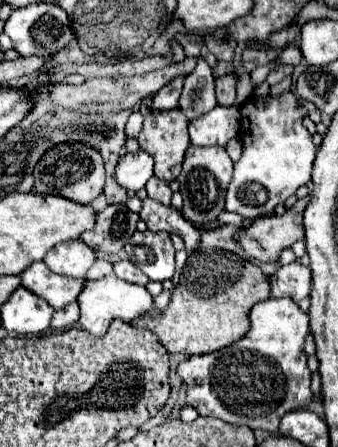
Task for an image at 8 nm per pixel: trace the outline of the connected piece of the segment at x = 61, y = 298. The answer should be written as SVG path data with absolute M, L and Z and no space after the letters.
M35 262L25 272L21 272L21 284L51 304L53 310L61 310L73 302L83 288L83 280L53 274L45 262Z

